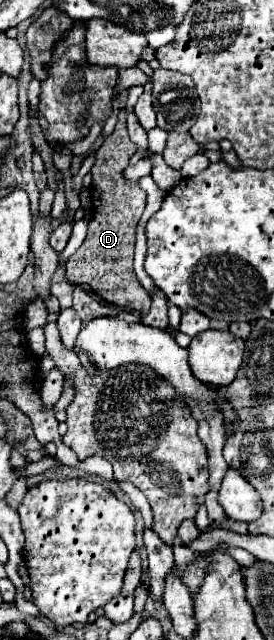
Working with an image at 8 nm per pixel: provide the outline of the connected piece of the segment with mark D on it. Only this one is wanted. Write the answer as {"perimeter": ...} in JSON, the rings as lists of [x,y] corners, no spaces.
{"perimeter":[[[120,111],[114,133],[104,139],[102,147],[96,151],[94,157],[96,161],[92,167],[92,219],[82,247],[66,263],[66,277],[74,285],[86,285],[86,289],[94,291],[104,301],[116,307],[134,309],[146,315],[152,299],[138,283],[132,269],[136,225],[146,205],[146,193],[138,187],[136,181],[128,181],[124,177],[124,169],[130,165],[130,157],[134,153],[136,145],[128,139],[126,131],[126,111]]]}

